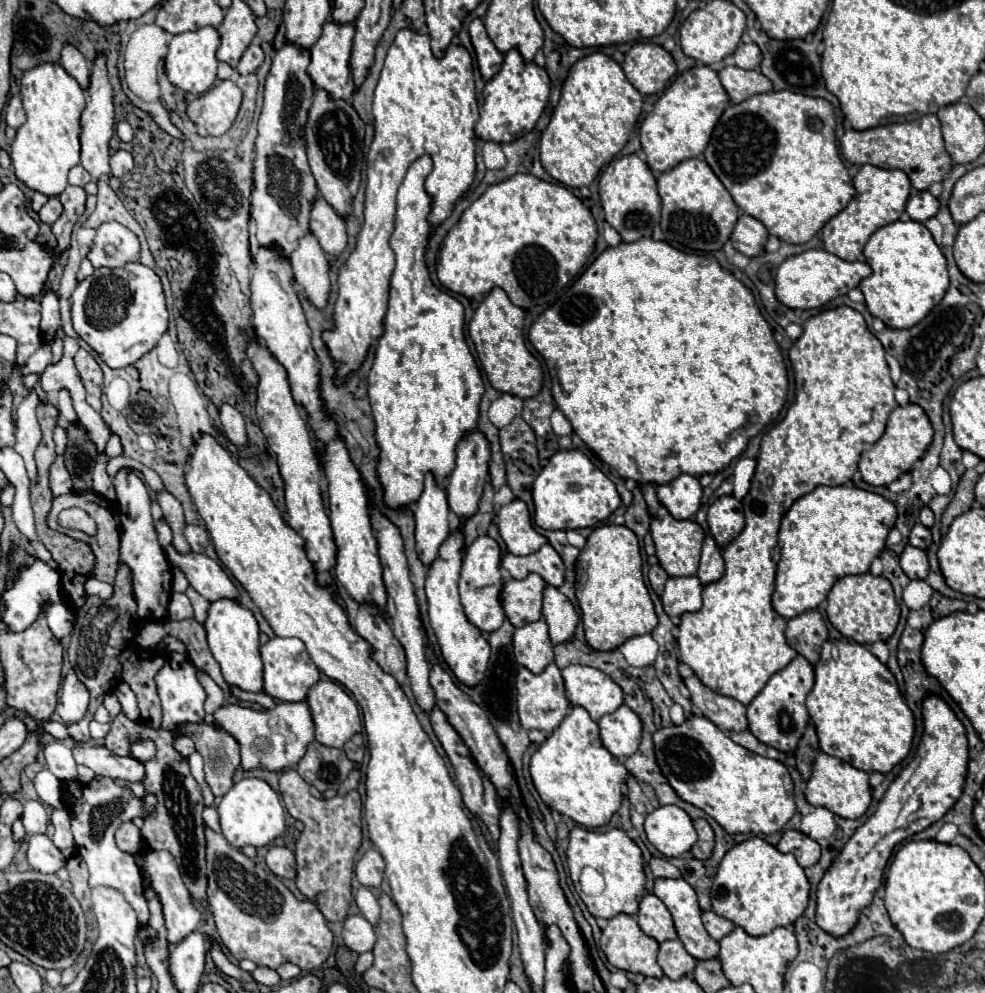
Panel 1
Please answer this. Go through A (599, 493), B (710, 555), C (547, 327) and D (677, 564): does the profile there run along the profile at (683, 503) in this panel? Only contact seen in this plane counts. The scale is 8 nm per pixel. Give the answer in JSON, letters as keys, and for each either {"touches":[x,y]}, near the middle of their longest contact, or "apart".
{"A":"apart","B":"apart","C":{"touches":[677,476]},"D":{"touches":[677,518]}}

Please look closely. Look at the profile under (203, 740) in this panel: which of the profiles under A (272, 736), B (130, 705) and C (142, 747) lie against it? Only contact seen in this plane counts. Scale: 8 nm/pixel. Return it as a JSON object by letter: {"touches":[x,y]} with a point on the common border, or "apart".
{"A":{"touches":[232,736]},"B":"apart","C":"apart"}

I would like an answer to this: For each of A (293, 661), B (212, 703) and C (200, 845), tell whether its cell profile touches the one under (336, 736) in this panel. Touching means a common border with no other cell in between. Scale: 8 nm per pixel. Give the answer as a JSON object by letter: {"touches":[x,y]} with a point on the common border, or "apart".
{"A":{"touches":[310,687]},"B":"apart","C":"apart"}

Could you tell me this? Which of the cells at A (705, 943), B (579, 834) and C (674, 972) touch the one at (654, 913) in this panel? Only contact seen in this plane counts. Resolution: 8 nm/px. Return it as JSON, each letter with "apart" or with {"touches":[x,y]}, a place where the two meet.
{"A":{"touches":[668,912]},"B":{"touches":[639,904]},"C":{"touches":[668,939]}}

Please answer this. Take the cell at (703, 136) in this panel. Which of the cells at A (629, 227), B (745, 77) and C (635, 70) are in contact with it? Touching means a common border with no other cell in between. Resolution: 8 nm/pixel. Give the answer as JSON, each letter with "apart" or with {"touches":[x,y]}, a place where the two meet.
{"A":{"touches":[647,164]},"B":{"touches":[723,87]},"C":{"touches":[667,84]}}

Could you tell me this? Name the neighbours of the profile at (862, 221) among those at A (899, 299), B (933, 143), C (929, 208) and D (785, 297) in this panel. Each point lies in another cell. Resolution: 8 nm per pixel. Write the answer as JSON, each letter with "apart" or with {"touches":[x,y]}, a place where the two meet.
{"A":{"touches":[874,232]},"B":{"touches":[890,169]},"C":{"touches":[906,202]},"D":{"touches":[838,256]}}

